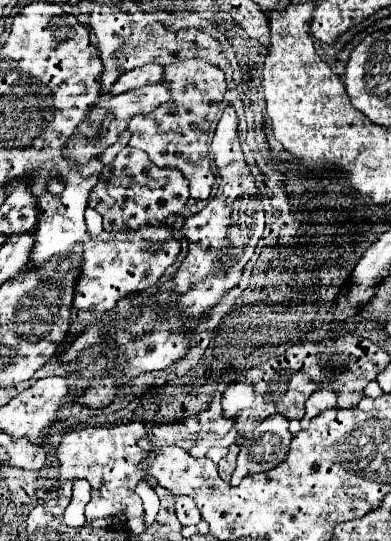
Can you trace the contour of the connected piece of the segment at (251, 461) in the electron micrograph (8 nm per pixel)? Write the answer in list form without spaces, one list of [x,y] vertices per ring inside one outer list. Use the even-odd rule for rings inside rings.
[[[282,414],[268,416],[262,424],[256,426],[252,438],[242,444],[230,484],[238,486],[242,478],[282,464],[282,460],[286,460],[286,452],[290,450],[292,438],[294,436],[288,430],[288,420]]]

